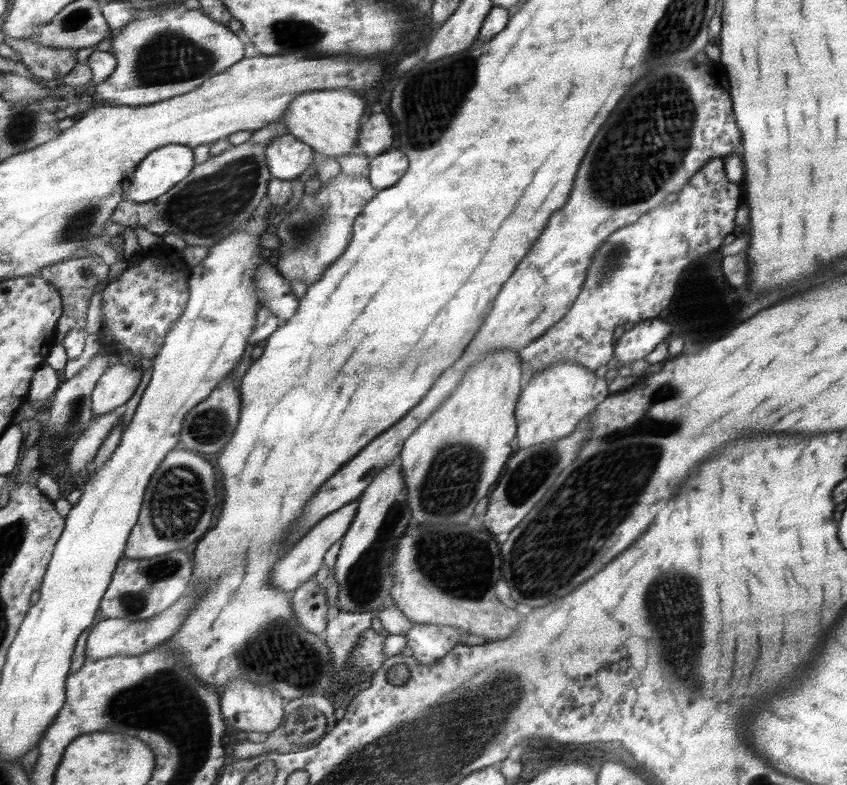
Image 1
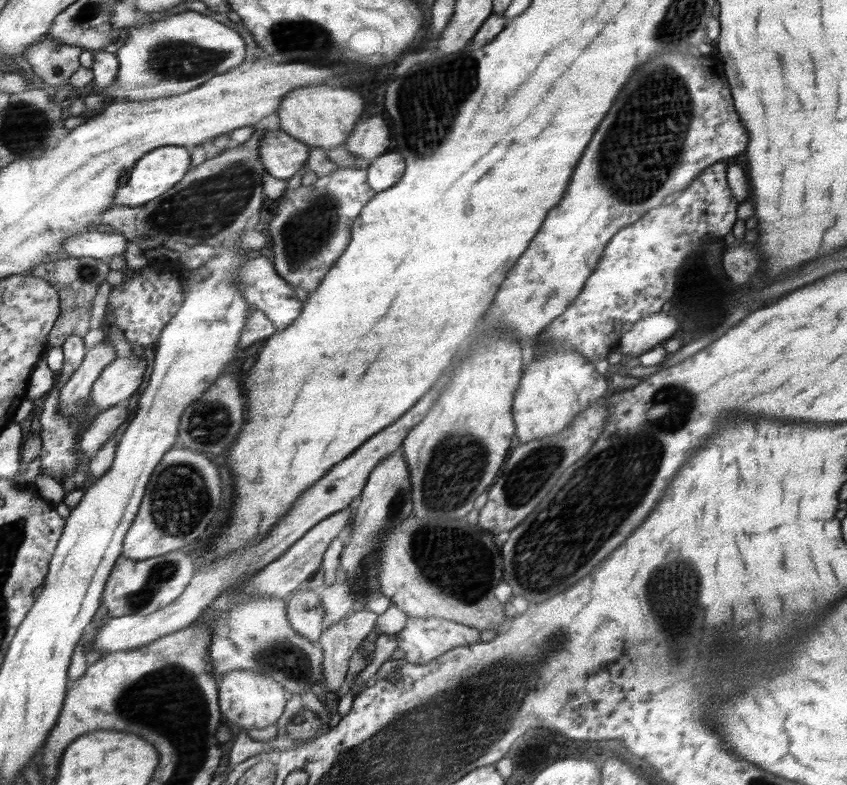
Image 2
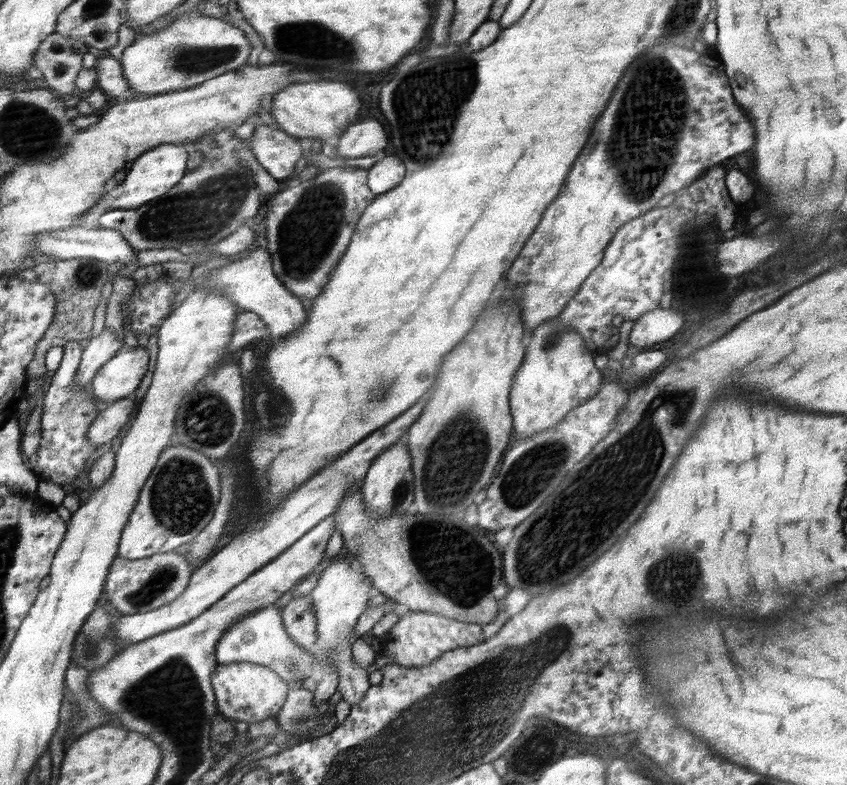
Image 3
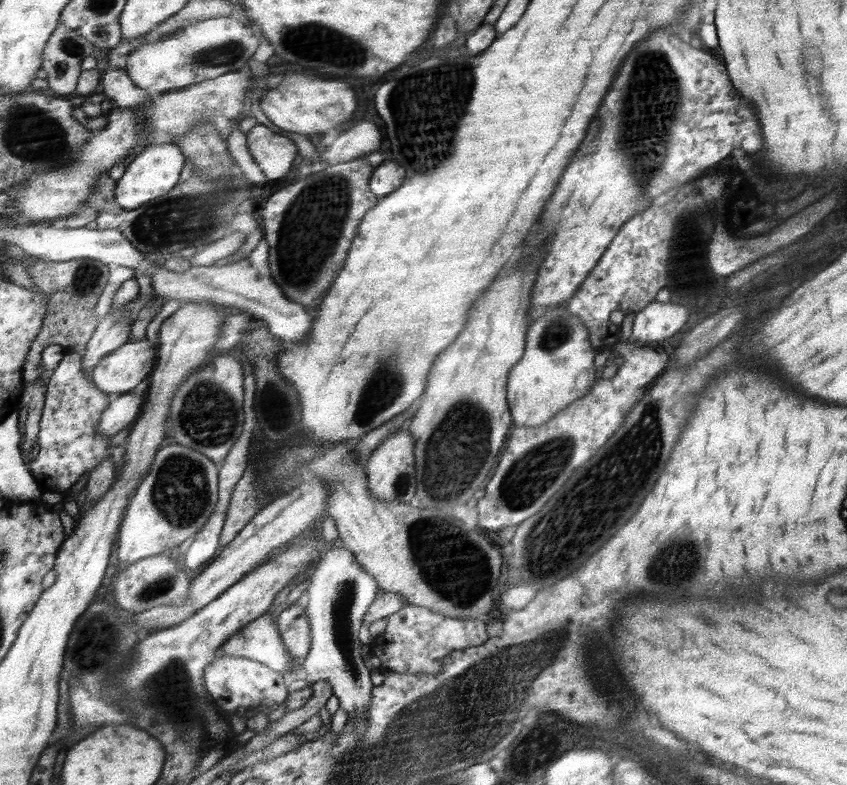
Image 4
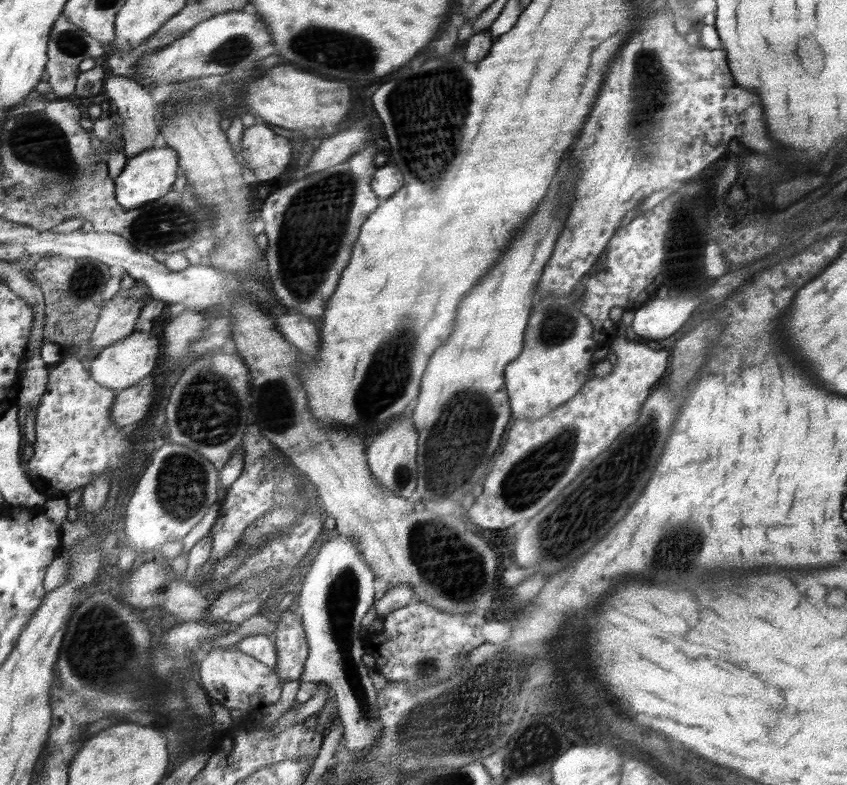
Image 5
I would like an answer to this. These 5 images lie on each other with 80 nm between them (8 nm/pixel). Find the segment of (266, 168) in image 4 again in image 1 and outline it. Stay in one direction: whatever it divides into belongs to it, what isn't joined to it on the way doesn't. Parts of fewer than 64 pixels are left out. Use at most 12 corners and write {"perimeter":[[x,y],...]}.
{"perimeter":[[292,134],[265,150],[272,176],[298,179],[312,147]]}

